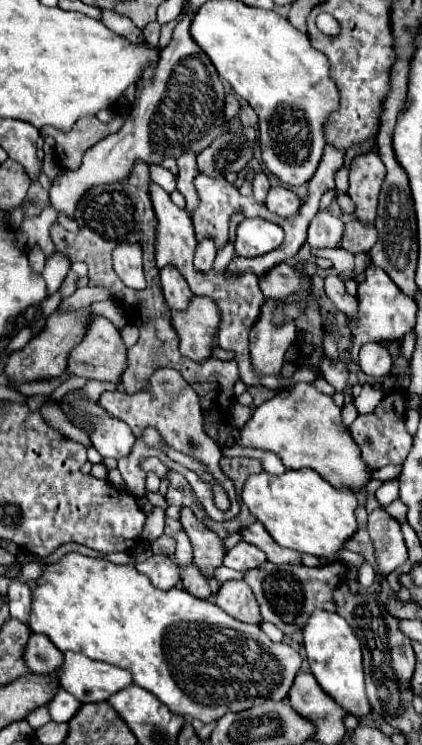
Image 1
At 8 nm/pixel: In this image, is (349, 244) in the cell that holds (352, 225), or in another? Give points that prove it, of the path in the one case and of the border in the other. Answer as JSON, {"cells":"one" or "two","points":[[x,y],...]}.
{"cells":"one","points":[[354,236]]}

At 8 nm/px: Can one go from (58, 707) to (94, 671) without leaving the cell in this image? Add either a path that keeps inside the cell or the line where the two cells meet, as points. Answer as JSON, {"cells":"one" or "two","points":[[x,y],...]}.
{"cells":"two","points":[[58,687],[63,688],[63,690],[66,690],[67,692],[69,692],[69,694],[75,696],[75,698],[77,698],[77,700],[82,703]]}

